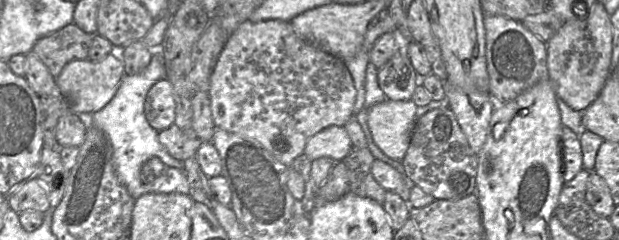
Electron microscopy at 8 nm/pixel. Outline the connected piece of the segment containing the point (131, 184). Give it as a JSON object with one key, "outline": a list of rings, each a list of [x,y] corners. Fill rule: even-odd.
{"outline":[[[153,51],[149,65],[142,72],[134,75],[125,74],[114,97],[102,109],[92,113],[89,116],[85,116],[85,119],[89,125],[99,128],[108,135],[113,148],[113,163],[118,178],[135,200],[145,193],[189,194],[189,184],[186,175],[183,172],[183,161],[172,157],[160,144],[158,141],[158,131],[150,126],[144,112],[145,98],[149,89],[157,81],[165,77],[166,70],[163,63],[163,56],[159,53],[159,51]],[[153,157],[159,158],[165,166],[174,167],[174,169],[164,168],[161,174],[155,177],[150,184],[143,184],[140,180],[140,169],[144,163]]]}

